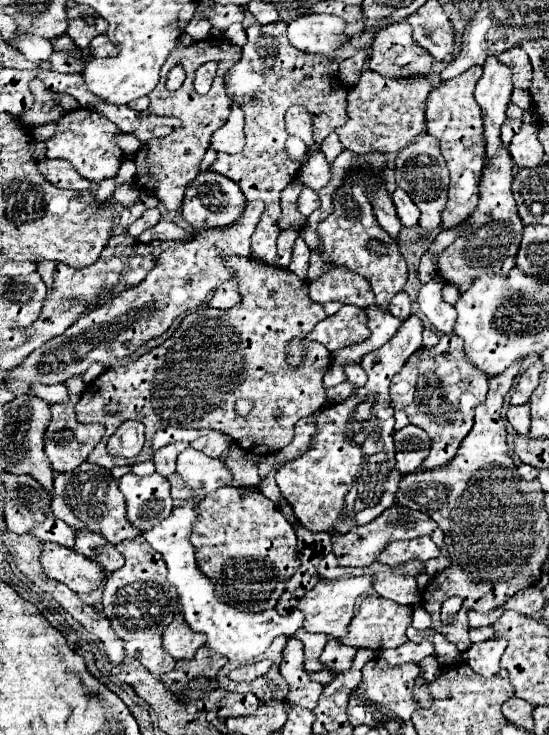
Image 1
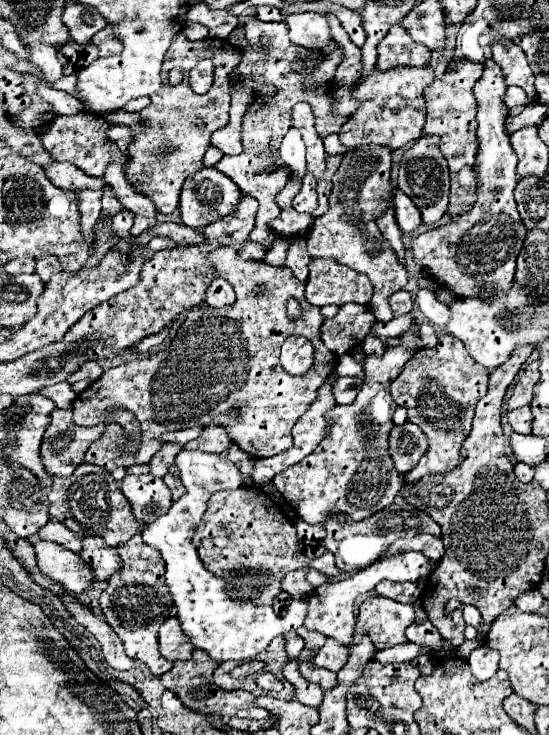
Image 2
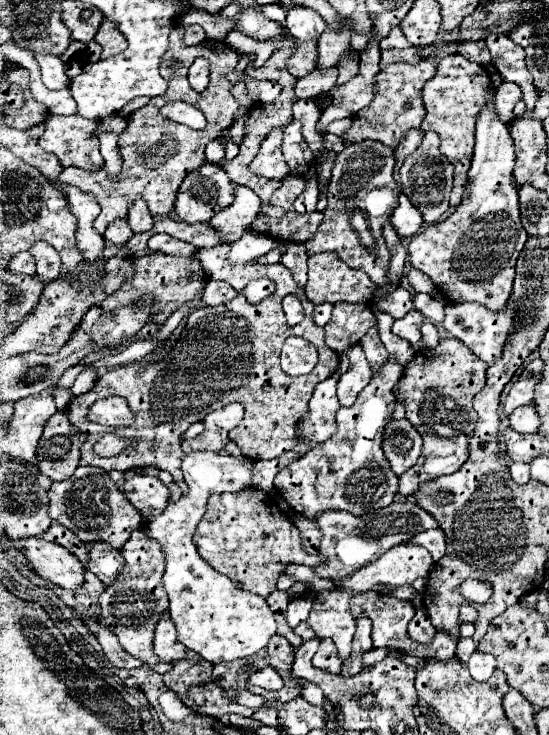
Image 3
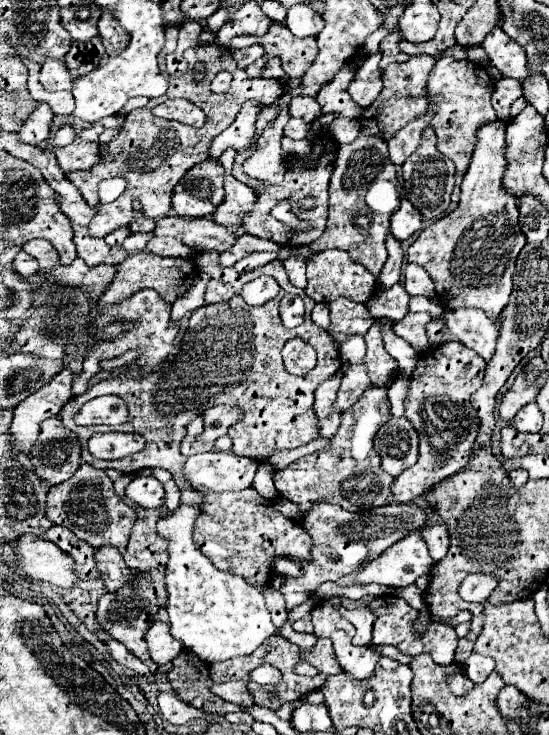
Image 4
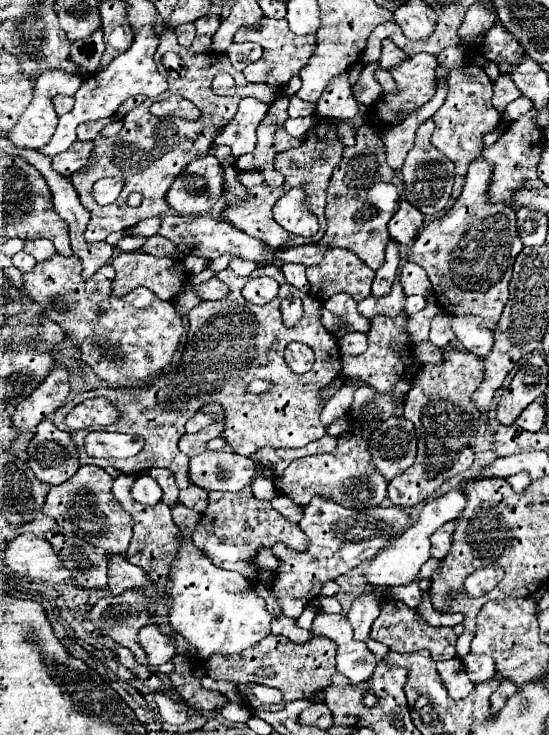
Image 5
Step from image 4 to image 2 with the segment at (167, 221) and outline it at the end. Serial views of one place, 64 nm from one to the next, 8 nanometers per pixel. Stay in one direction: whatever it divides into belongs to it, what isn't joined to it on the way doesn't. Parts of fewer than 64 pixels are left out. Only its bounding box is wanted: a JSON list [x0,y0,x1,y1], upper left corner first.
[148,222,204,244]

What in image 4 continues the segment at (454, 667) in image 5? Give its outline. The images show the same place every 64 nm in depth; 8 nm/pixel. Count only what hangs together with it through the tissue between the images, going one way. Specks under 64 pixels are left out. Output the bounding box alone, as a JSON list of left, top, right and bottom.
[448,674,474,694]

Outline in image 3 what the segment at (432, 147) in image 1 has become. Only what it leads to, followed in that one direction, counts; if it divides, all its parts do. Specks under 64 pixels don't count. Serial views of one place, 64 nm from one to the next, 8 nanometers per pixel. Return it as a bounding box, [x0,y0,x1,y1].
[400,132,452,224]

